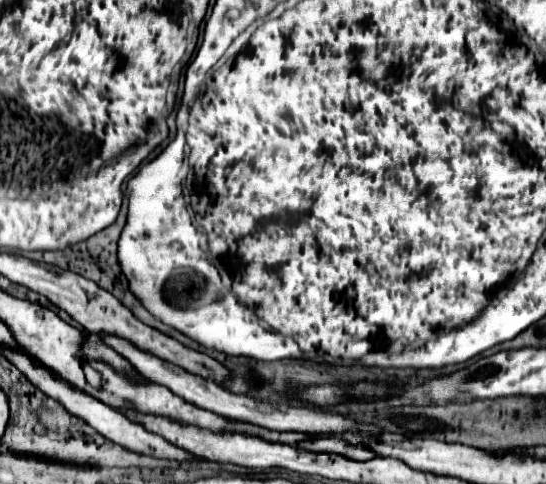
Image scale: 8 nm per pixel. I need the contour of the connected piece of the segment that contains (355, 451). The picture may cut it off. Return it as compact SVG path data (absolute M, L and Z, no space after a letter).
M349 445L349 459L355 459L355 461L369 461L373 457L377 457L373 451L369 451L367 447L357 447L357 445Z

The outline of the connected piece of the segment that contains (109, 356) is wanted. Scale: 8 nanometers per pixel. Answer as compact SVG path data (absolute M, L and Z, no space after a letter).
M89 335L87 341L85 341L85 345L83 345L83 351L85 351L85 355L91 357L91 359L103 359L103 361L111 363L113 367L117 367L117 369L121 369L121 371L127 371L127 373L133 373L135 377L139 377L139 375L133 371L133 367L131 367L121 355L117 355L115 351L111 351L109 347L105 347L105 345L101 343L99 335Z

